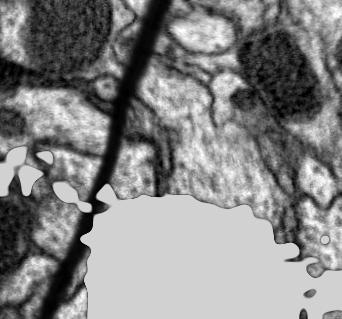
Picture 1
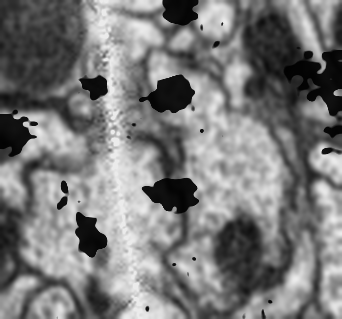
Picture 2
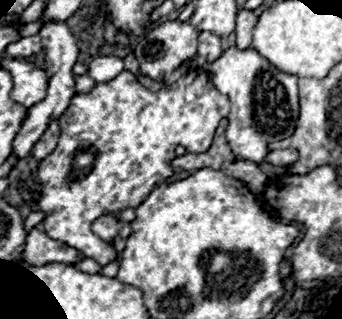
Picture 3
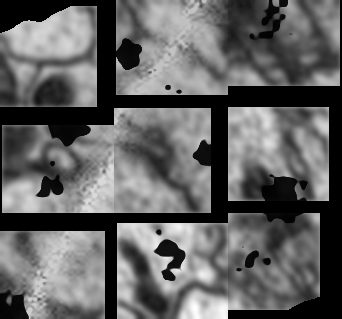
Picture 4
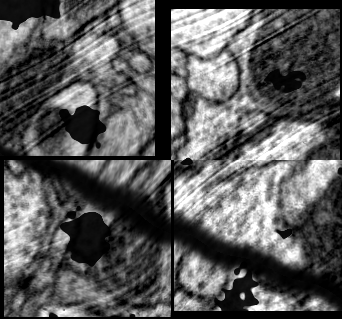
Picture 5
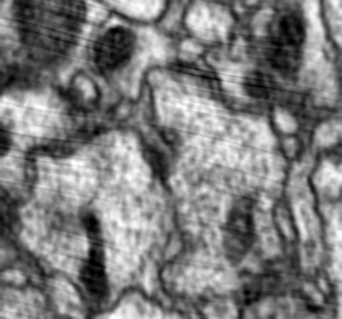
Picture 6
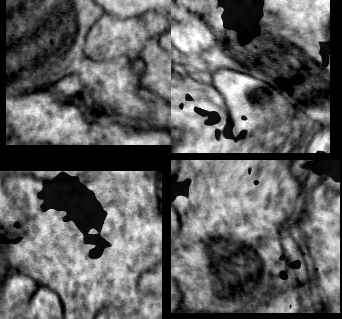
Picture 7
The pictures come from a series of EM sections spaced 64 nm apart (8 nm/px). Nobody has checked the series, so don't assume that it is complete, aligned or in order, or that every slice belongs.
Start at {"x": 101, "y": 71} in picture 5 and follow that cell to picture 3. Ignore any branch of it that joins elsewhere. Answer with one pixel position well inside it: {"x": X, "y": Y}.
{"x": 215, "y": 12}

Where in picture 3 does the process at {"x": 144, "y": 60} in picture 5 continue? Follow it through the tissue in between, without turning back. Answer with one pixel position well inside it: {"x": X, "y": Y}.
{"x": 209, "y": 47}

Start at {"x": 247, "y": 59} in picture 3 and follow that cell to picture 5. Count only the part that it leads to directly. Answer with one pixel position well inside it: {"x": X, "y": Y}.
{"x": 216, "y": 79}

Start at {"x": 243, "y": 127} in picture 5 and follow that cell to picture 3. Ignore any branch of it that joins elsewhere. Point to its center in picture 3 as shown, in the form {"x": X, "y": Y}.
{"x": 283, "y": 157}

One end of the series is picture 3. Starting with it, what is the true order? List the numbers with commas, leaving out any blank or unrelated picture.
3, 6, 4, 2, 1, 7, 5

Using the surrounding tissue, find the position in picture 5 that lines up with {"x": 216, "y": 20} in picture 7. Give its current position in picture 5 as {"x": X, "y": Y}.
{"x": 69, "y": 30}

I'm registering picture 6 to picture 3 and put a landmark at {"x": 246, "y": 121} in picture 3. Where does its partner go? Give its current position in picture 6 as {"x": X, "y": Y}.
{"x": 129, "y": 75}

